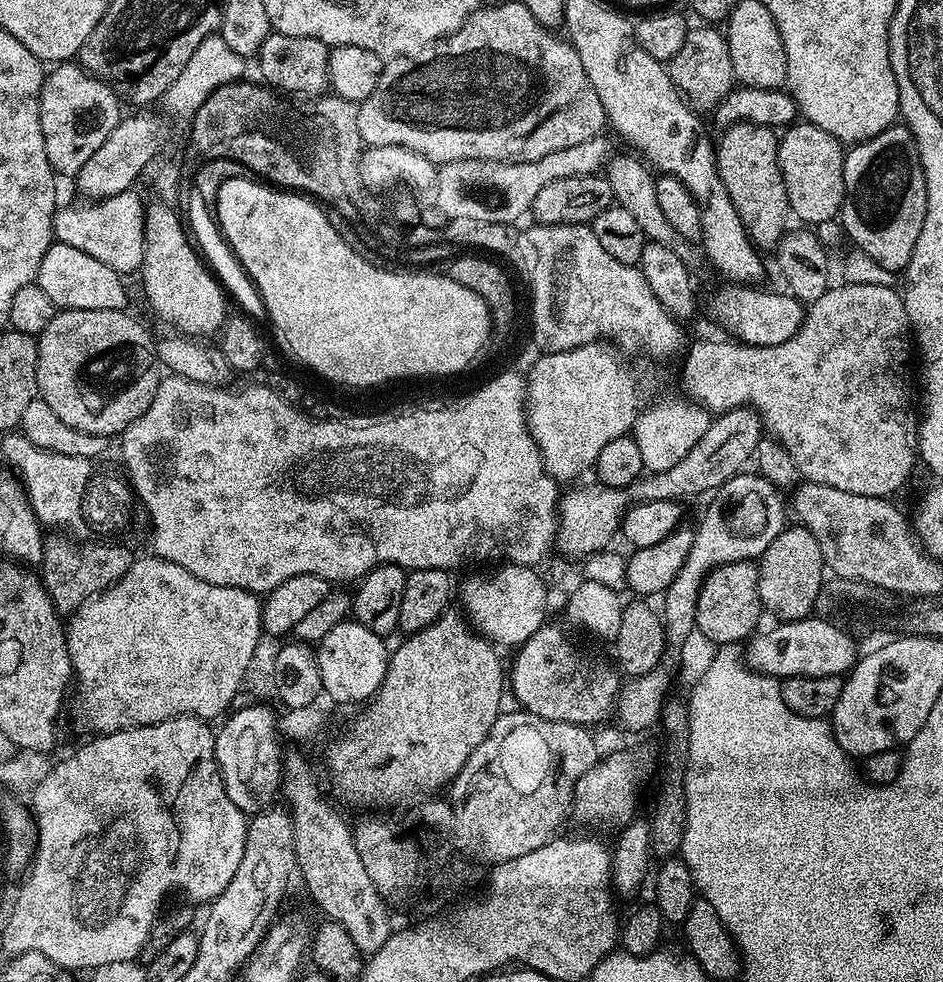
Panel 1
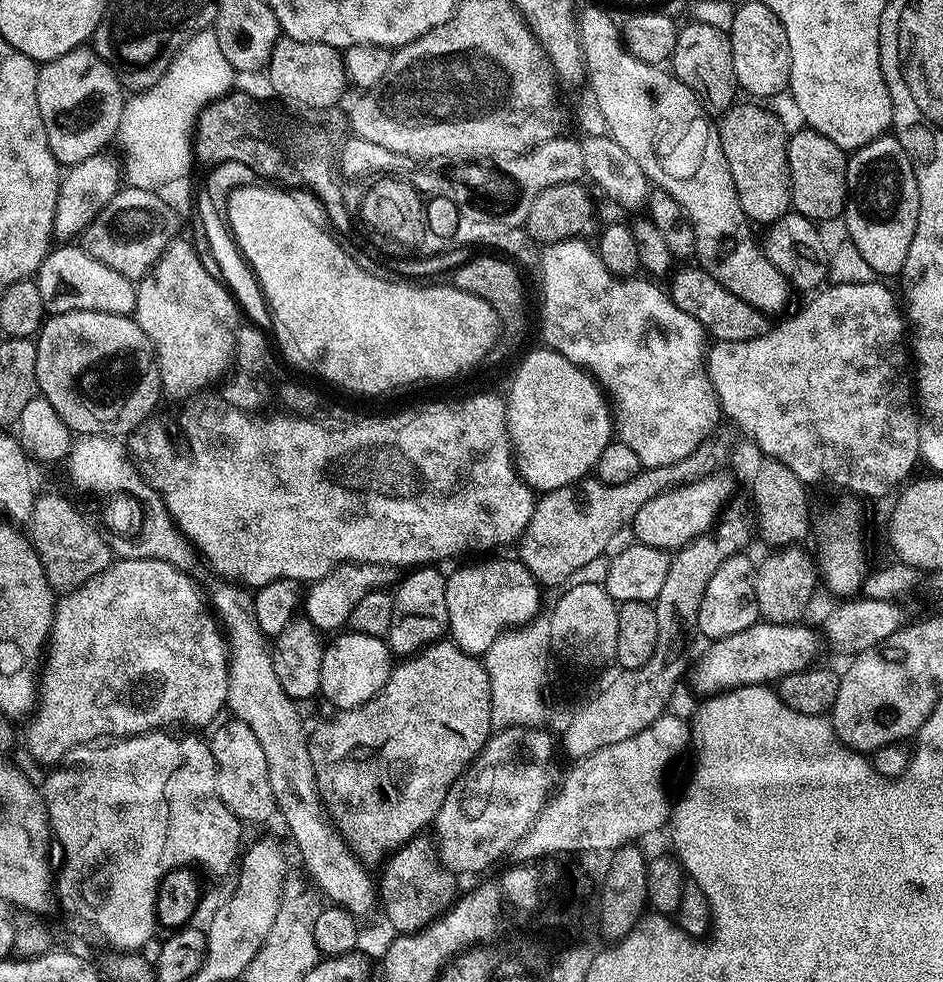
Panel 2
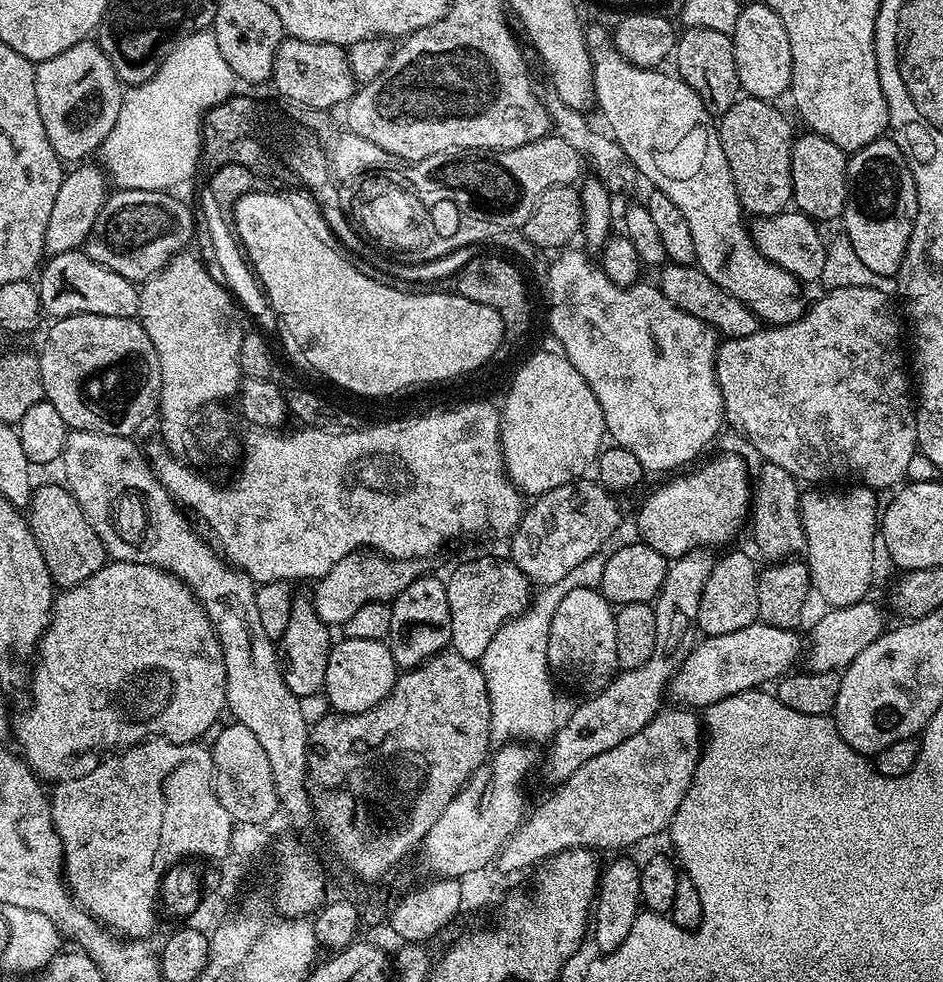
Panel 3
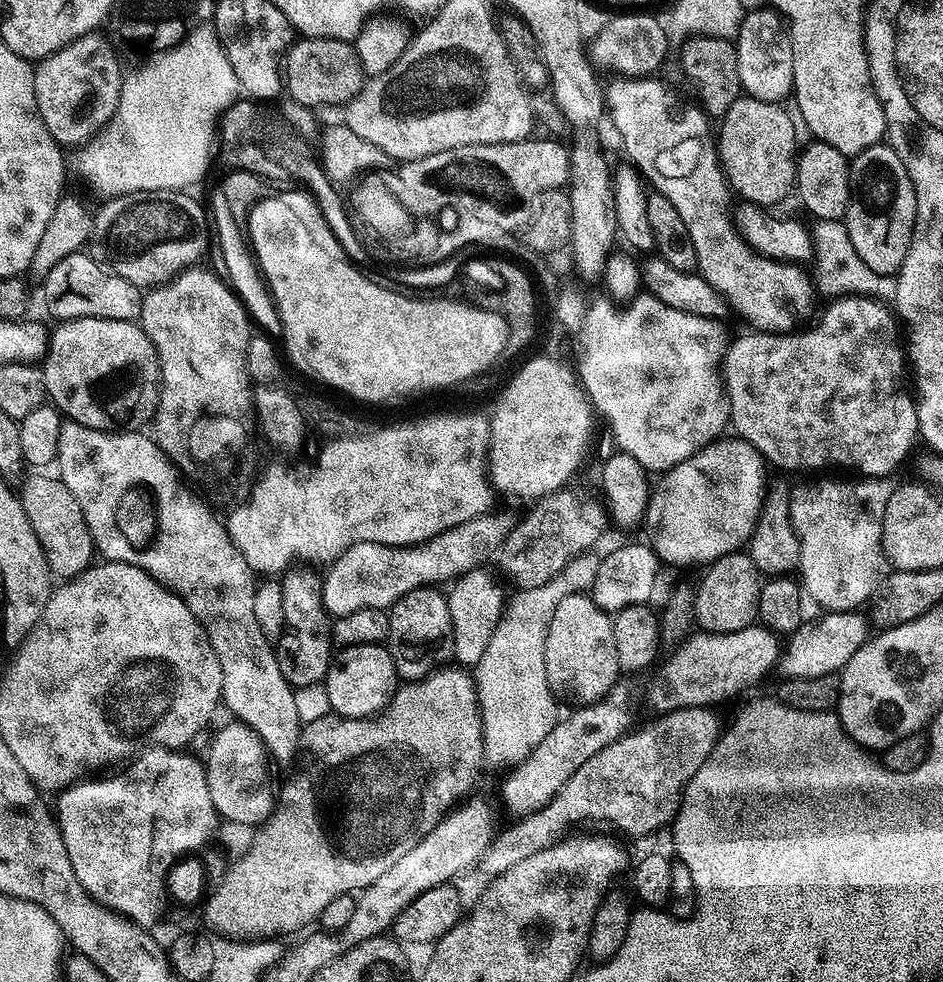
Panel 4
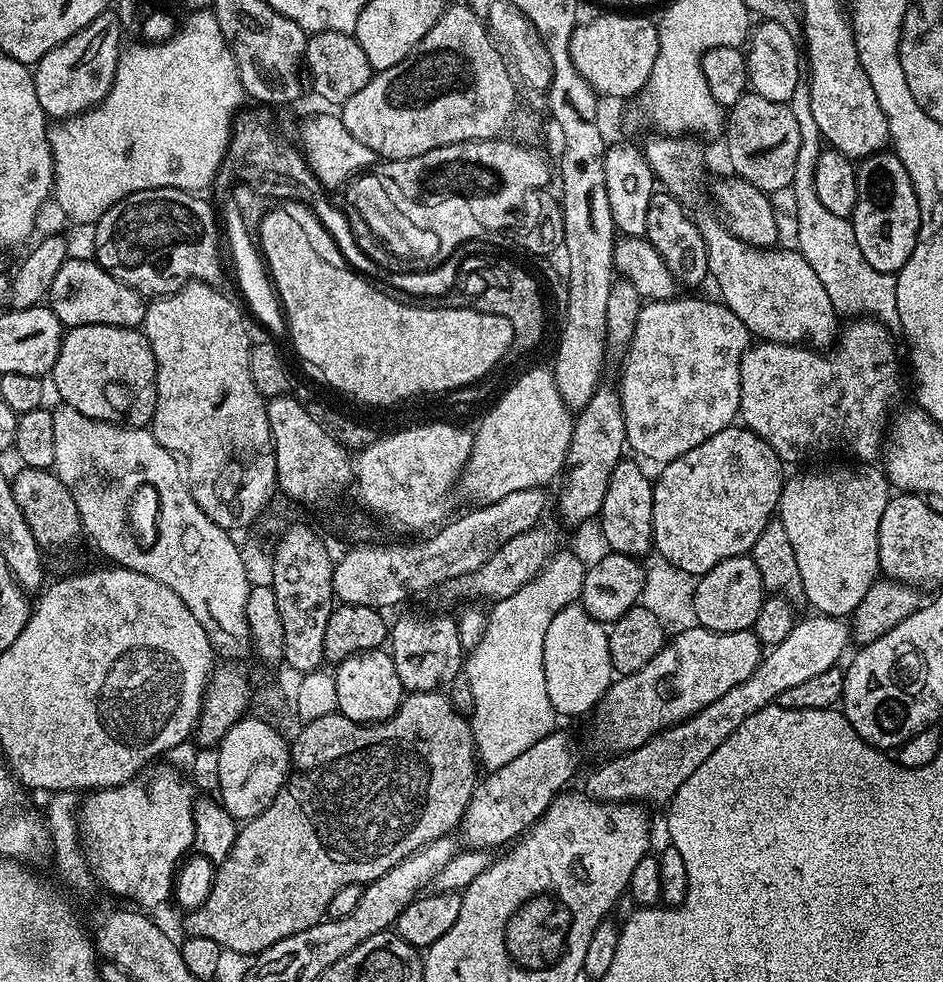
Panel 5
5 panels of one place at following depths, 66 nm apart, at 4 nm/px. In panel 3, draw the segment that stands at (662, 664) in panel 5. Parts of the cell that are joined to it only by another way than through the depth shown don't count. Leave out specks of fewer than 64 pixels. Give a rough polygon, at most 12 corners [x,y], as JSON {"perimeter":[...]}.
{"perimeter":[[757,622],[701,639],[671,695],[703,710],[779,681],[793,629]]}

